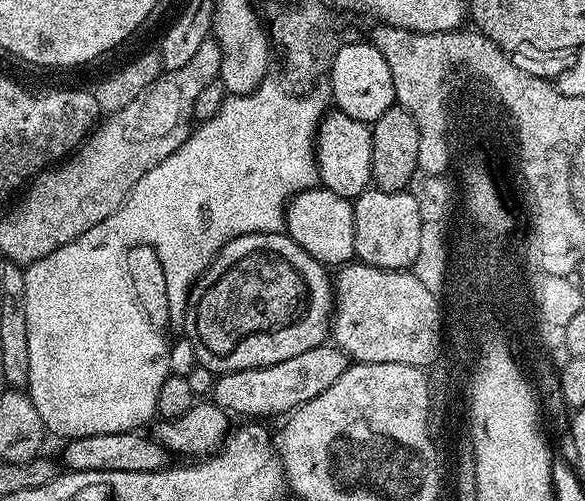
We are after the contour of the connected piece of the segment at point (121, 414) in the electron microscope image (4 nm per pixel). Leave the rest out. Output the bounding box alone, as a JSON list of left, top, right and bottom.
[23,79,325,439]

